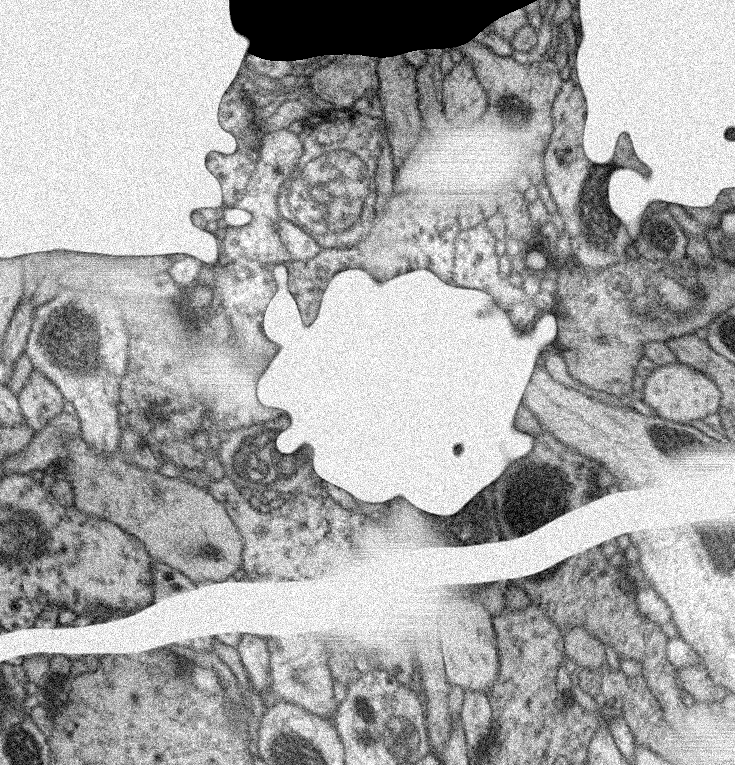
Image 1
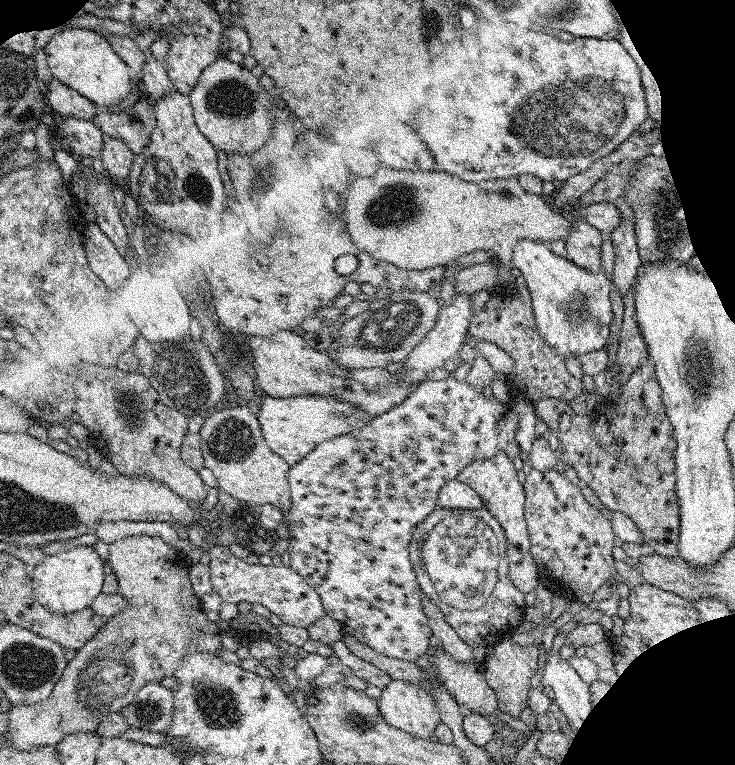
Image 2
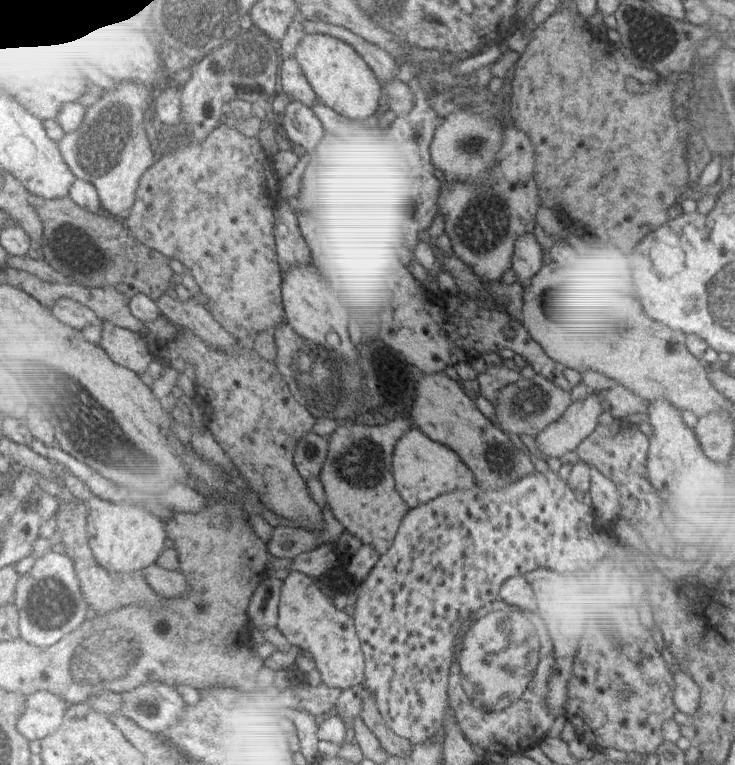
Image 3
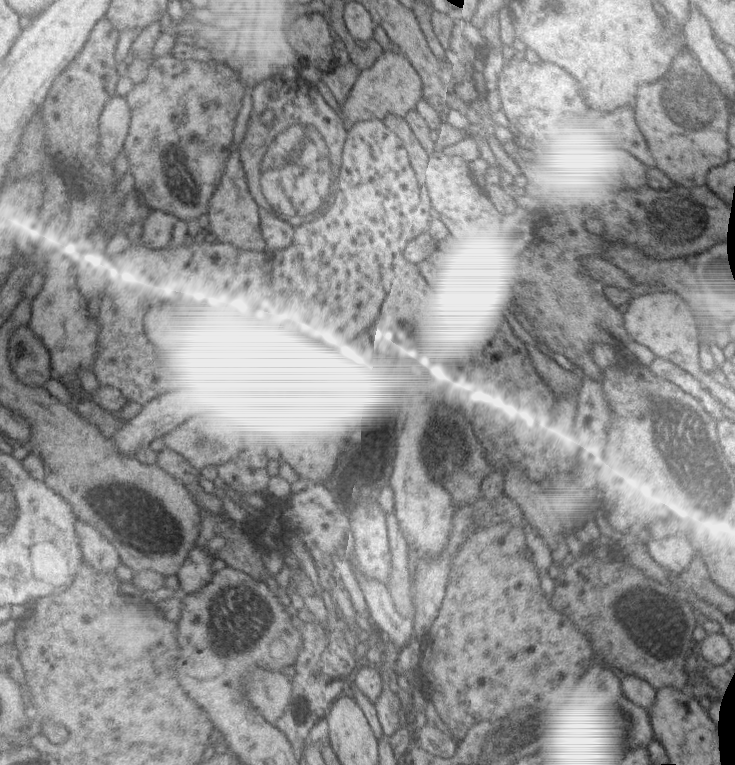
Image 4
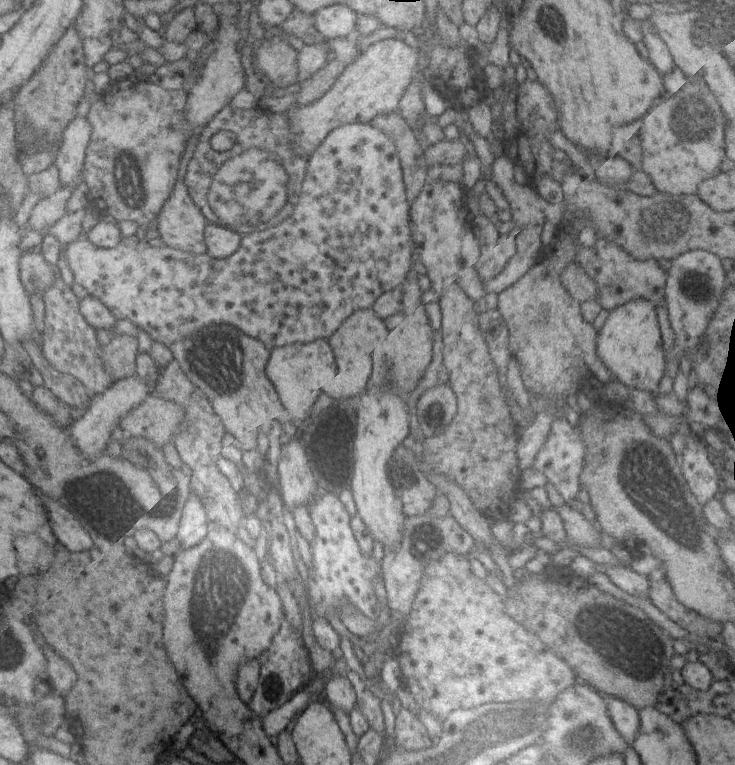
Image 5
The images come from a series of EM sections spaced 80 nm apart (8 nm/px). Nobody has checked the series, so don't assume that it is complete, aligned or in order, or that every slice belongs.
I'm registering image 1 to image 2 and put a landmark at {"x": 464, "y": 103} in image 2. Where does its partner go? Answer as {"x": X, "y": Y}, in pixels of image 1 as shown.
{"x": 85, "y": 591}

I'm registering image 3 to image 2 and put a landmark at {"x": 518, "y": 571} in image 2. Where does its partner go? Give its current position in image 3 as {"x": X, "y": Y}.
{"x": 550, "y": 696}

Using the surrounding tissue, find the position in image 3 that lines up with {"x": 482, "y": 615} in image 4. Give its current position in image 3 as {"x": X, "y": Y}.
{"x": 230, "y": 242}

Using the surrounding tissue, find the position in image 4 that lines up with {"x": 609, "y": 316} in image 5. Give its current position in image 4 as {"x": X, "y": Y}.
{"x": 638, "y": 300}

